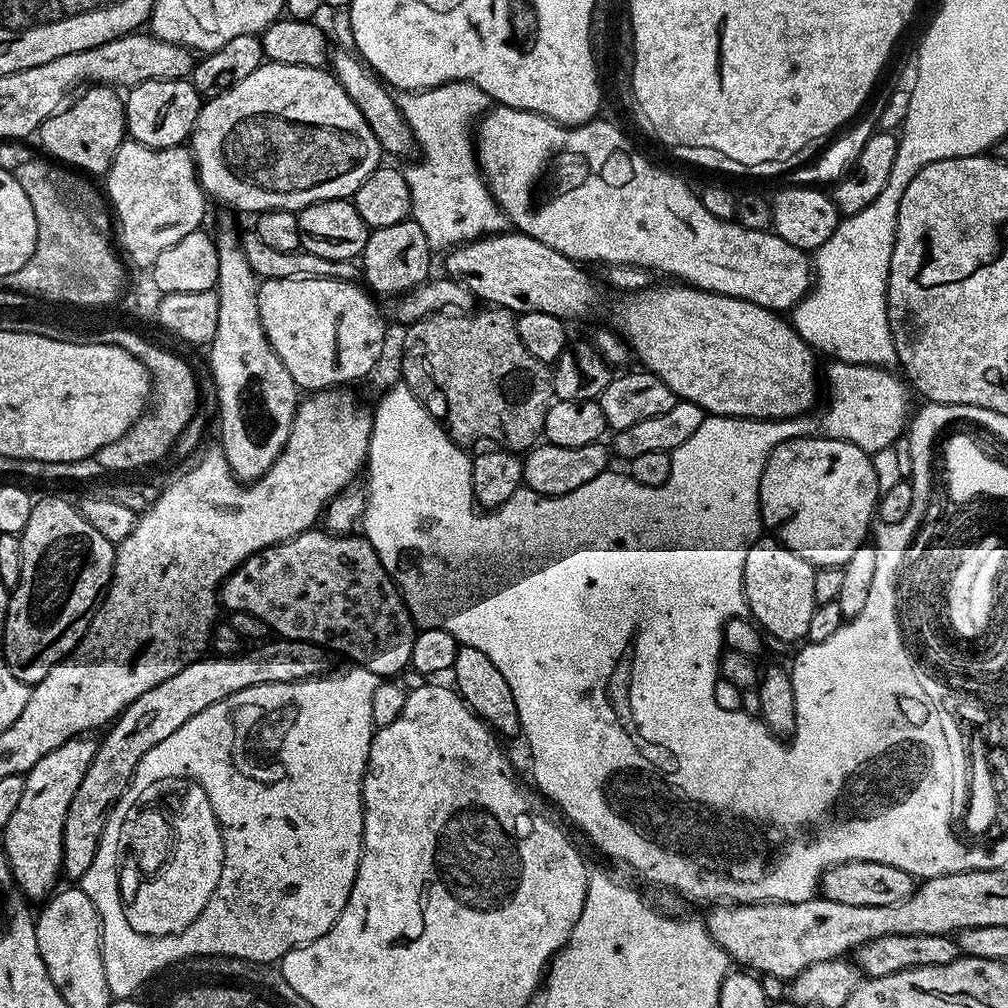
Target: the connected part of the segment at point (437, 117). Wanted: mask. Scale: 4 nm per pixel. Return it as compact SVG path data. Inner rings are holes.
M449 80L437 88L424 88L420 92L400 92L395 97L395 102L404 116L404 121L410 126L415 147L418 152L420 148L422 154L422 158L416 160L420 168L415 168L409 163L403 169L403 173L406 179L418 185L419 199L420 196L424 199L418 219L422 230L426 230L426 238L432 243L433 249L451 250L478 241L481 237L503 233L509 227L508 218L496 204L491 188L480 174L474 147L474 125L490 107L488 93L465 80Z

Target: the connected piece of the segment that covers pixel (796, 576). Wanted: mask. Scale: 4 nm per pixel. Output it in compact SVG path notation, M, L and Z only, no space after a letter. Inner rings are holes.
M761 538L749 548L744 567L744 604L749 608L751 619L771 639L773 636L776 640L803 641L807 637L810 617L817 606L814 598L816 569L816 565L806 562L806 558L798 558L794 550L772 538Z

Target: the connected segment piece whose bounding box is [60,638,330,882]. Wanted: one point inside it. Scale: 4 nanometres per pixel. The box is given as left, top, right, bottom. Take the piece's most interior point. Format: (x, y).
(171, 704)

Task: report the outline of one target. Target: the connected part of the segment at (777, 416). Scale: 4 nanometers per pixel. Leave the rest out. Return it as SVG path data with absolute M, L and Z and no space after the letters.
M668 282L668 285L660 284L632 290L628 296L616 308L616 324L619 335L625 344L628 345L631 355L641 360L643 367L647 371L658 374L670 390L674 390L677 398L694 402L709 416L737 416L738 418L748 418L749 420L782 420L788 417L802 416L811 413L816 404L816 359L817 353L810 345L797 334L796 329L783 315L771 312L769 308L758 306L754 302L746 302L742 298L730 298L717 292L702 292L698 288L693 288L683 282Z

